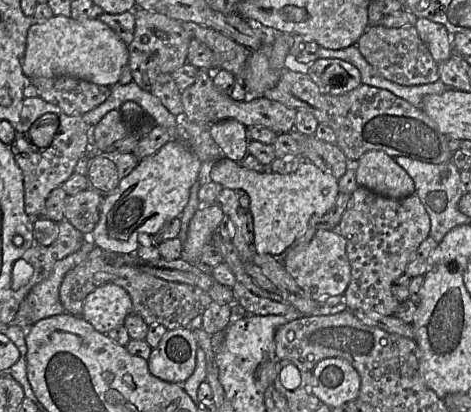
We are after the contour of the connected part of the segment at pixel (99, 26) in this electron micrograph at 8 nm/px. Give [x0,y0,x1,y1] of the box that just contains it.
[21,16,128,87]

